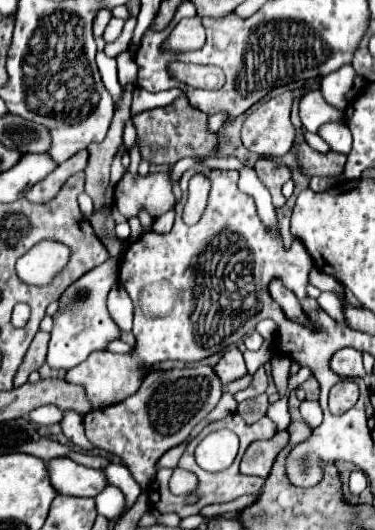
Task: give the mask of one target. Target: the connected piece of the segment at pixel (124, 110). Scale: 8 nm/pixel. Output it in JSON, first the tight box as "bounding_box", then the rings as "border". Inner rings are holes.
{"bounding_box":[85,91,133,209],"border":[[[131,91],[121,93],[107,137],[101,143],[95,143],[87,149],[91,159],[85,171],[85,193],[93,199],[95,209],[99,209],[99,203],[103,203],[103,187],[107,187],[111,161],[115,159],[119,147],[123,145],[125,121],[131,119],[131,99],[133,99]]]}

